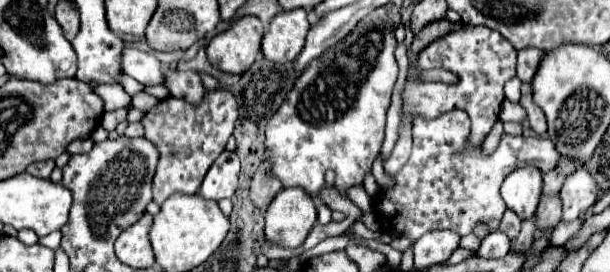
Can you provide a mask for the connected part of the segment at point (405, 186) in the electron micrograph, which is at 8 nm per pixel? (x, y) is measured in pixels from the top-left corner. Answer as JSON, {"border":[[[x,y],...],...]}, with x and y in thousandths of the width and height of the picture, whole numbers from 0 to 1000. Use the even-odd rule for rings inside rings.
{"border":[[[733,408],[716,438],[684,423],[677,445],[677,555],[670,592],[641,643],[644,680],[625,680],[611,732],[625,849],[641,871],[667,871],[680,893],[690,864],[713,842],[739,842],[769,864],[782,827],[811,849],[828,783],[818,724],[825,658],[848,614],[877,607],[887,636],[913,607],[916,563],[900,504],[844,504],[825,489],[818,548],[795,570],[792,548],[769,548],[772,445],[762,408]]]}

